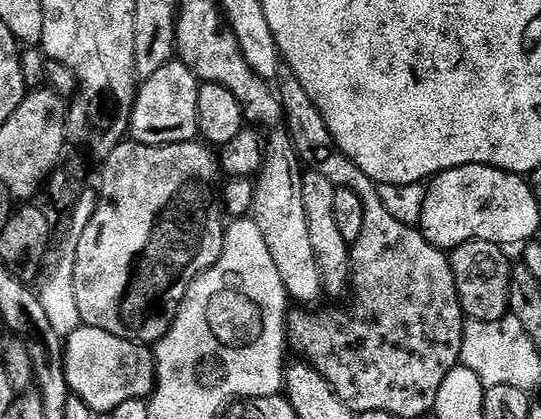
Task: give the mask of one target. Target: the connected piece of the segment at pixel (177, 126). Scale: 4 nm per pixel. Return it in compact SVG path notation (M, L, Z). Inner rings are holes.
M172 60L138 83L131 113L130 137L141 144L164 146L194 142L199 138L197 92L200 81L183 62Z

